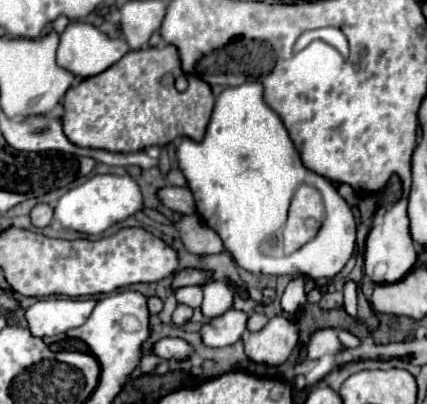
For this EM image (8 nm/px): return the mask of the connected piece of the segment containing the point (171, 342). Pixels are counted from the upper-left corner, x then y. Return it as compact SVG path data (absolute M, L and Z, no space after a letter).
M166 337L154 345L154 353L166 361L186 361L192 357L192 345L184 339Z

